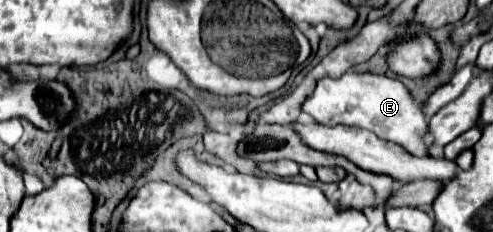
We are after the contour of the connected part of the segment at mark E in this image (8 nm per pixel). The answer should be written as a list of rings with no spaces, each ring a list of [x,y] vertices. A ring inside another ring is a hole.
[[[344,73],[340,79],[320,79],[314,93],[302,105],[304,113],[308,113],[314,121],[322,121],[322,125],[350,125],[372,131],[376,137],[402,145],[412,155],[430,155],[430,135],[428,135],[428,121],[422,111],[422,103],[418,103],[410,89],[400,79],[390,79],[386,75],[376,73]]]

